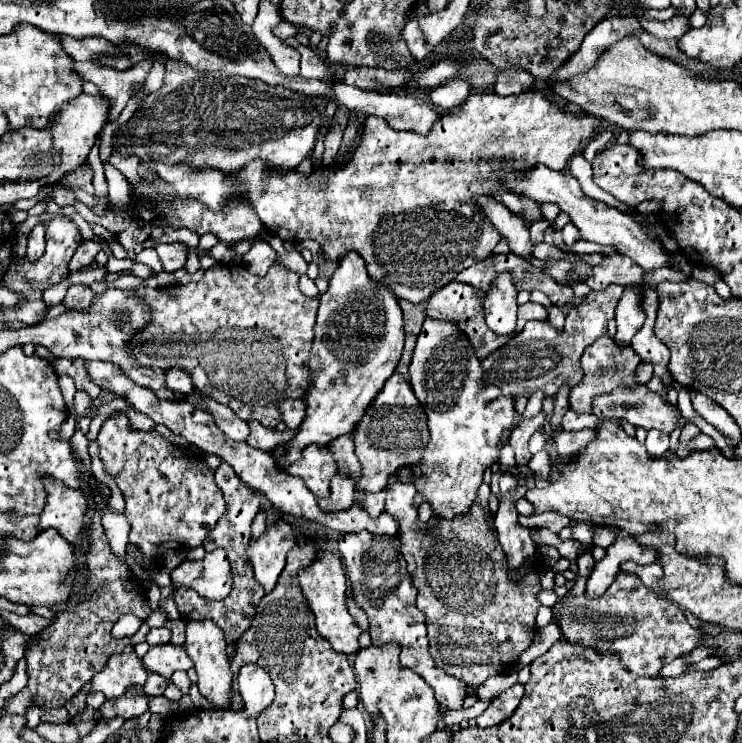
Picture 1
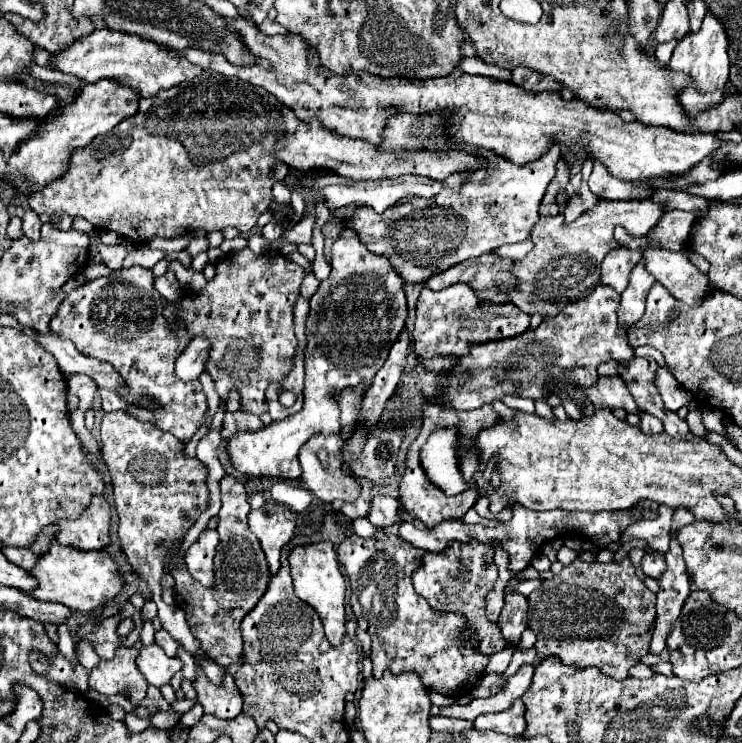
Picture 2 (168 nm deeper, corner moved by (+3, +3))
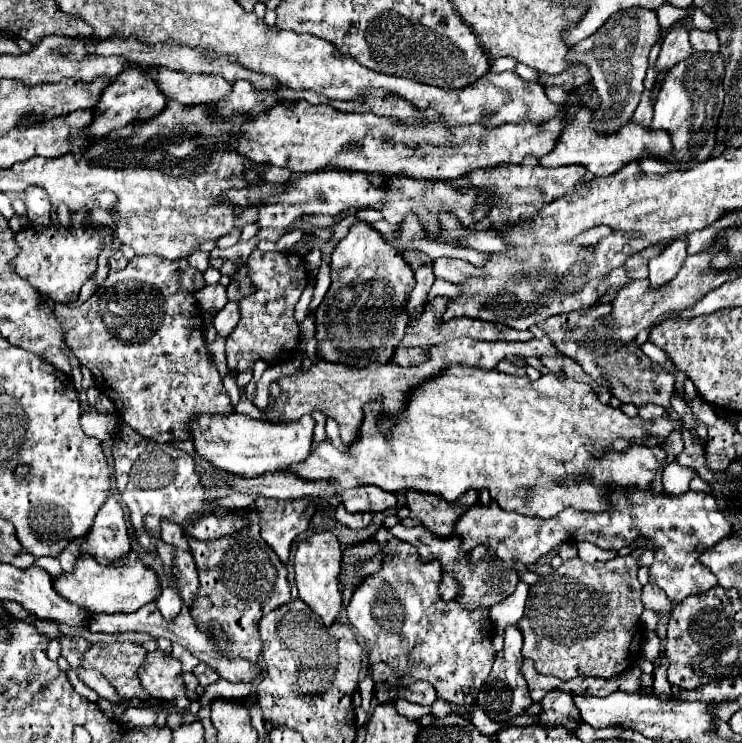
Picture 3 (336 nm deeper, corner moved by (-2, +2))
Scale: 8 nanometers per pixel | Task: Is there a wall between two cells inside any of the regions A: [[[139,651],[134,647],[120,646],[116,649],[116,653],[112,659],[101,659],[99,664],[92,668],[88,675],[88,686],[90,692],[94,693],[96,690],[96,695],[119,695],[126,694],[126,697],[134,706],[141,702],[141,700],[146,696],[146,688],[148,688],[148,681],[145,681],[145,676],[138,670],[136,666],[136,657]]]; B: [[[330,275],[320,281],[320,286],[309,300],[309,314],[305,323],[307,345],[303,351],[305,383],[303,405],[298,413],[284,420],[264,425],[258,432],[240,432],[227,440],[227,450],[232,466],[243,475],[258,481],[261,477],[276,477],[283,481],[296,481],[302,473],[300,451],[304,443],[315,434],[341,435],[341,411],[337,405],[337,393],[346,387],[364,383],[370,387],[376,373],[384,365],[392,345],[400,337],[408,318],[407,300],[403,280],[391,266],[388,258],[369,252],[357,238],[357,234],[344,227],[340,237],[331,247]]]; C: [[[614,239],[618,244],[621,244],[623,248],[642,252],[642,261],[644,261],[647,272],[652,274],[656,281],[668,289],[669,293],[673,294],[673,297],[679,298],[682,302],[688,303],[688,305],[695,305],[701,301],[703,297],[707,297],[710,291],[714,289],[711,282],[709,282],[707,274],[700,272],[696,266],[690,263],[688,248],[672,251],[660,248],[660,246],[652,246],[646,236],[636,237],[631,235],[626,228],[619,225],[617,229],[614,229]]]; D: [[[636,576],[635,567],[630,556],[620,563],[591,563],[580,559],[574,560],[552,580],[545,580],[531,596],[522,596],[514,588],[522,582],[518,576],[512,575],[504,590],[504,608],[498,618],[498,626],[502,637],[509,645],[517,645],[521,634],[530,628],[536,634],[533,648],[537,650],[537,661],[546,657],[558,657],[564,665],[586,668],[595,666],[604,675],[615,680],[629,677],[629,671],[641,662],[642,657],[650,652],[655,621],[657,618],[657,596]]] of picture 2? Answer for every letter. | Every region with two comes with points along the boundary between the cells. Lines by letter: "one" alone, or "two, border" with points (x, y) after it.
A: one
B: one
C: one
D: two, border (527, 597), (526, 612), (527, 627)

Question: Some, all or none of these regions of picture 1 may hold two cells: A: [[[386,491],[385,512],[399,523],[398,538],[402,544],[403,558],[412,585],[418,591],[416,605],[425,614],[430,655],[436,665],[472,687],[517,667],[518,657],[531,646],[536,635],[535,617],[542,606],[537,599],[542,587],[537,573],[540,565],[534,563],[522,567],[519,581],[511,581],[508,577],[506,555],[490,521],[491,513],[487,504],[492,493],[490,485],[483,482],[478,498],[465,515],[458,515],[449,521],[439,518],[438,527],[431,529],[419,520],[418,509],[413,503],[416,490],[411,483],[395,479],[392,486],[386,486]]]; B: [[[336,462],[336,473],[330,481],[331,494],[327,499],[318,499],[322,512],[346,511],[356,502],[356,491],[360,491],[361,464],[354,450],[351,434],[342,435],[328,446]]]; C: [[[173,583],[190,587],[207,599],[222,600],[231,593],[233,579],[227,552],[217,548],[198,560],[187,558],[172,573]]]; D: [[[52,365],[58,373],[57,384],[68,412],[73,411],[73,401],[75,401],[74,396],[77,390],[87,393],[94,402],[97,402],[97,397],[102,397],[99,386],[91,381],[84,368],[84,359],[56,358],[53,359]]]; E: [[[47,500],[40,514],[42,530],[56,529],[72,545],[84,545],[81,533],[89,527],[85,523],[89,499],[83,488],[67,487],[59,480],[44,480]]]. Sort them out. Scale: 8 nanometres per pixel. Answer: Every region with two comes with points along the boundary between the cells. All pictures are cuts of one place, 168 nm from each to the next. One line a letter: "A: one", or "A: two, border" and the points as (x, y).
A: one
B: two, border (337, 471), (346, 473), (354, 481), (357, 490)
C: one
D: two, border (58, 375), (66, 373), (72, 379), (77, 389)
E: one

